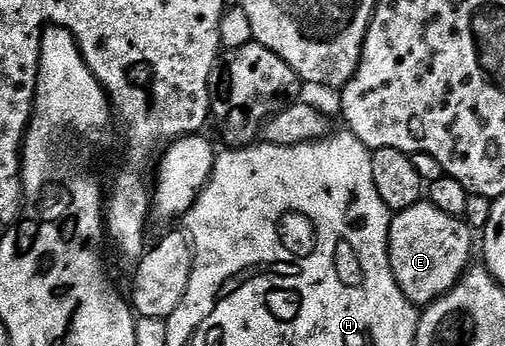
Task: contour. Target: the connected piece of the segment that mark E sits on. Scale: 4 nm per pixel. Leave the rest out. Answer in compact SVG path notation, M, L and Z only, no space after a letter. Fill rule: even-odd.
M427 200L418 202L413 208L400 210L392 217L387 251L393 268L393 276L401 288L401 292L405 292L407 299L416 308L430 306L432 302L436 302L438 298L443 298L448 294L462 280L473 262L471 235L473 235L473 230L463 218L449 216Z

